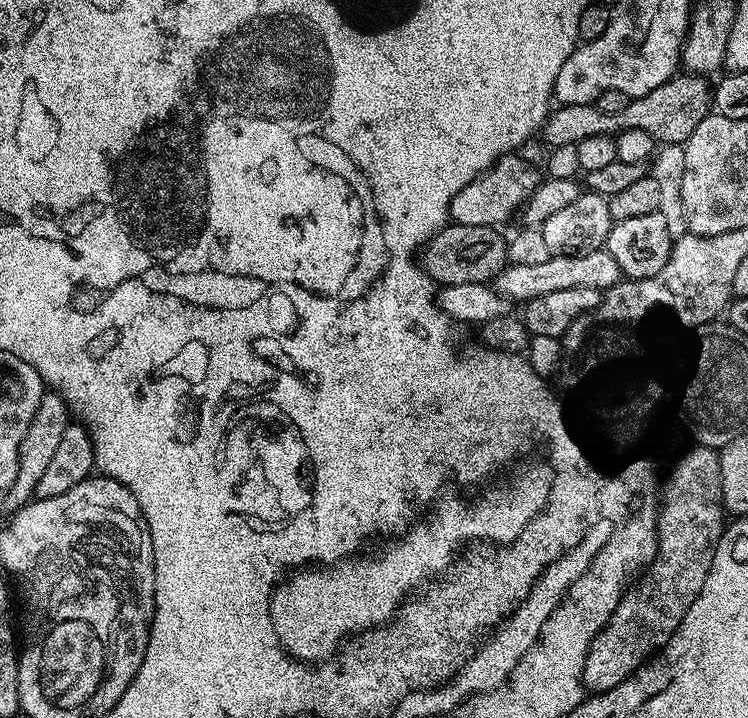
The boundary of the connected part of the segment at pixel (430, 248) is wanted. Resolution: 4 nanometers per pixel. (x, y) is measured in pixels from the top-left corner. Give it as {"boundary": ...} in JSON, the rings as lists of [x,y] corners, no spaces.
{"boundary":[[[449,223],[422,249],[422,267],[437,285],[488,284],[508,264],[508,245],[495,227]]]}

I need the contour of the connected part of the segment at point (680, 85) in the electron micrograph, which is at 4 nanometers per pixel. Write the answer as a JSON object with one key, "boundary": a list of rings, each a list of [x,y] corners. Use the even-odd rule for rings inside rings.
{"boundary":[[[677,74],[667,80],[658,90],[650,90],[650,94],[629,99],[626,110],[622,114],[602,114],[595,104],[562,104],[553,107],[544,122],[542,137],[549,149],[558,146],[570,146],[582,142],[582,138],[594,138],[594,134],[610,136],[626,130],[646,130],[657,145],[683,145],[685,140],[694,134],[698,122],[710,115],[713,89],[700,74]]]}

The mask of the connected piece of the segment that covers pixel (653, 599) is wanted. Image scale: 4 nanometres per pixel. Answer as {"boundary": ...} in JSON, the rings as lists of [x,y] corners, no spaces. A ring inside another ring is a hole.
{"boundary":[[[692,446],[679,457],[678,463],[668,485],[662,488],[656,523],[656,556],[635,581],[636,589],[634,584],[621,599],[608,625],[596,635],[586,654],[584,686],[589,693],[614,690],[644,667],[649,657],[659,653],[678,630],[682,618],[686,618],[686,610],[694,606],[694,598],[698,598],[706,574],[710,574],[716,547],[726,527],[720,452]]]}

